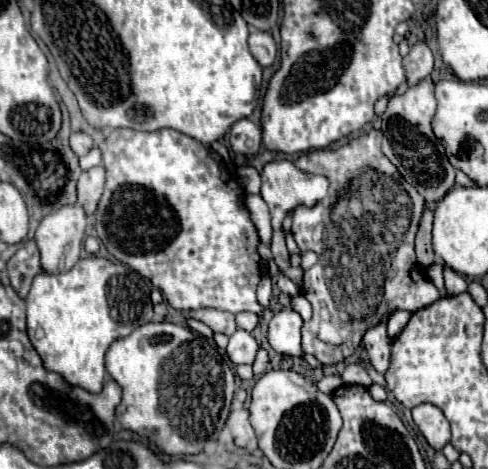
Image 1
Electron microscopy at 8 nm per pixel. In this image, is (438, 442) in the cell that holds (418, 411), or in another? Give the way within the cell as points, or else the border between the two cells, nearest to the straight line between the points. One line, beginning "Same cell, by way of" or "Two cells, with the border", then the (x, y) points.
Same cell, by way of (427, 428)

